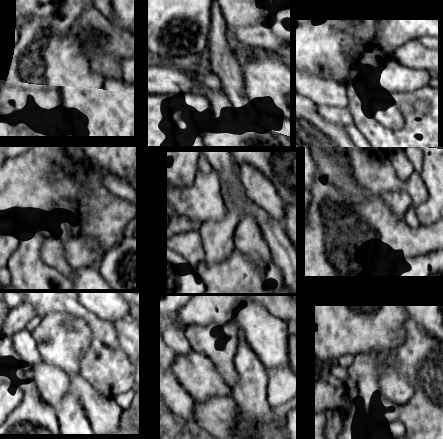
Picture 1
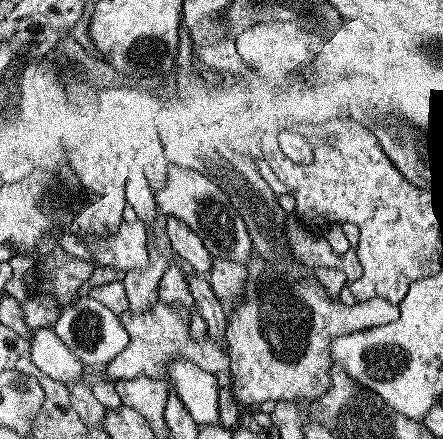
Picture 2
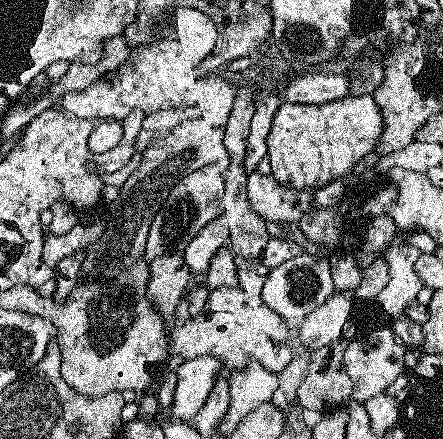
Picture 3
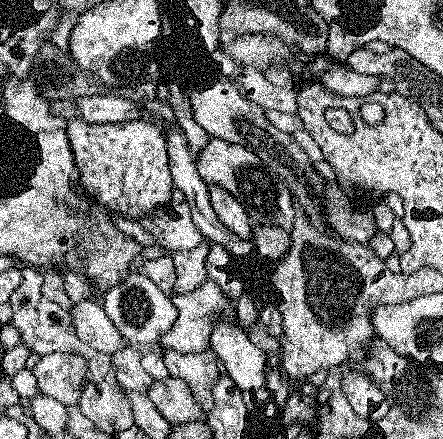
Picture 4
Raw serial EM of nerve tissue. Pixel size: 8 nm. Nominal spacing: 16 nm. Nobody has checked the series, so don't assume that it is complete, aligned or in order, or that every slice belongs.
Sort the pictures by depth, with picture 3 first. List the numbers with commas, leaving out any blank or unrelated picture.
3, 2, 1, 4

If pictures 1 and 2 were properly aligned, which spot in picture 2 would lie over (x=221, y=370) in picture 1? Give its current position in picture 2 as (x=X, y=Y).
(x=150, y=424)

